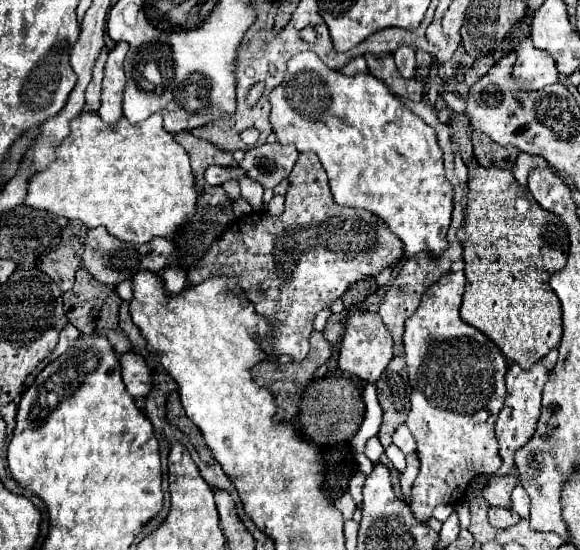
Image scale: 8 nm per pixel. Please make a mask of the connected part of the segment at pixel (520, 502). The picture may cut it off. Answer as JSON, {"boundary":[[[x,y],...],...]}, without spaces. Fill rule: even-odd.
{"boundary":[[[516,485],[512,491],[512,509],[522,517],[528,519],[530,517],[530,497],[524,491],[522,485]]]}

